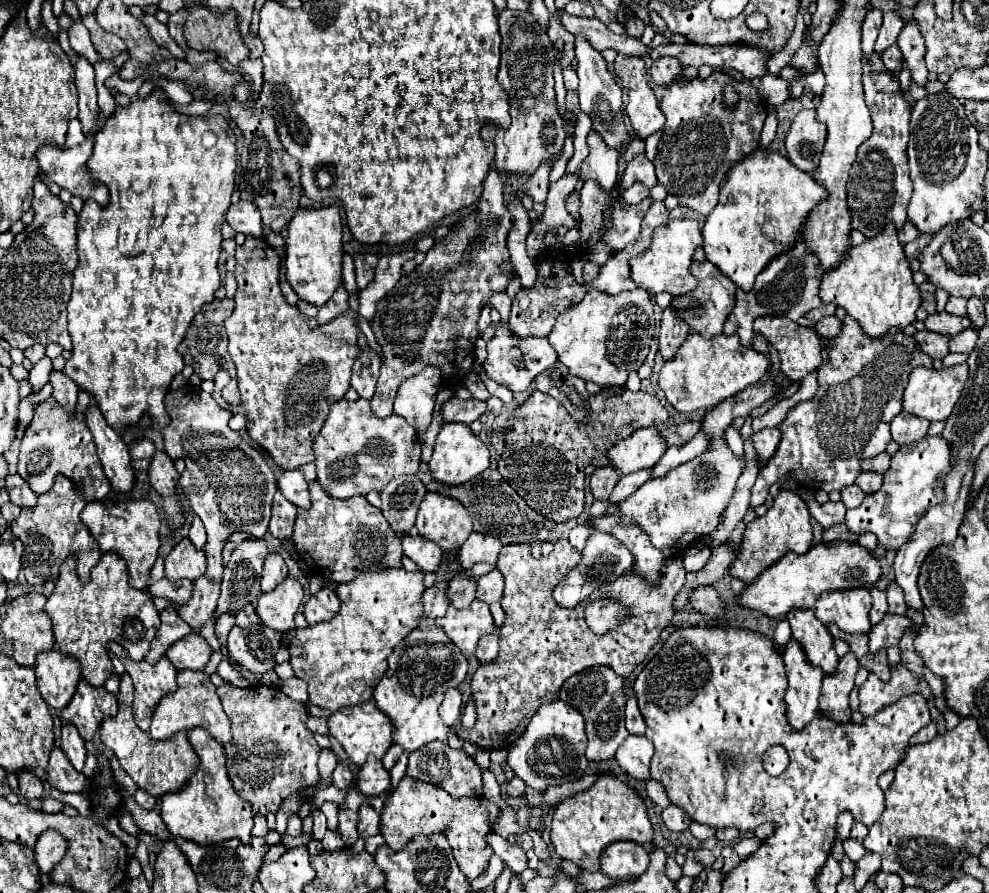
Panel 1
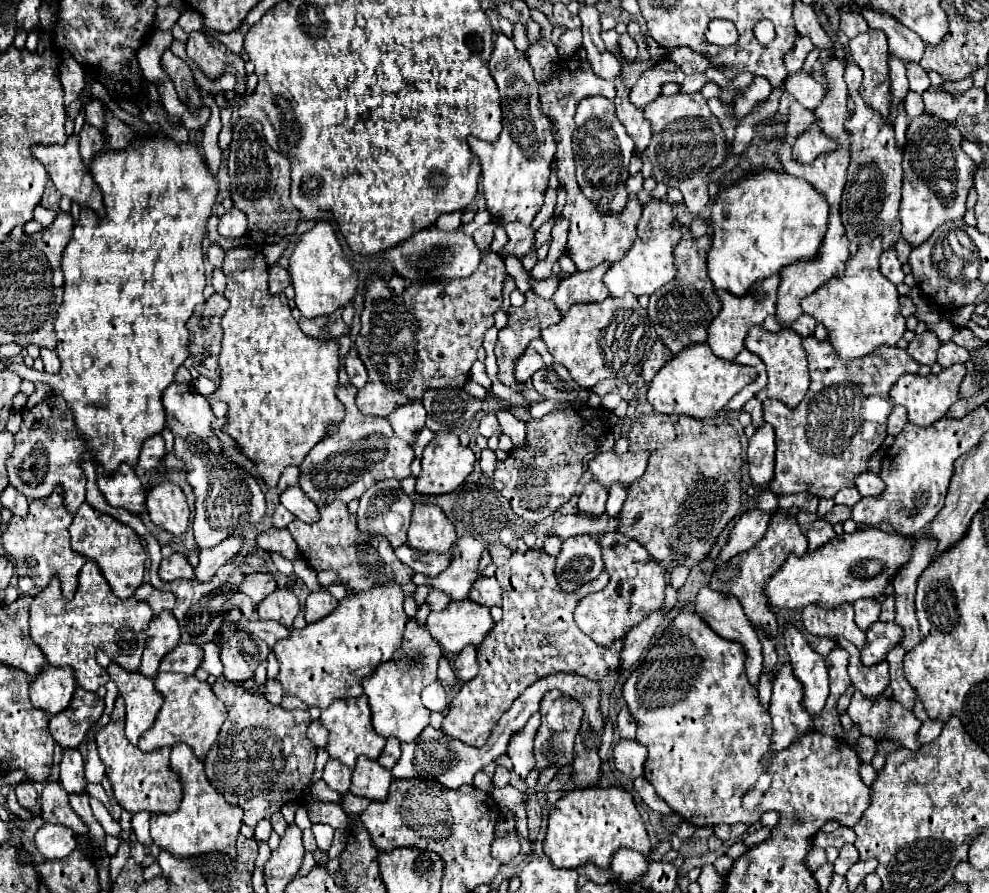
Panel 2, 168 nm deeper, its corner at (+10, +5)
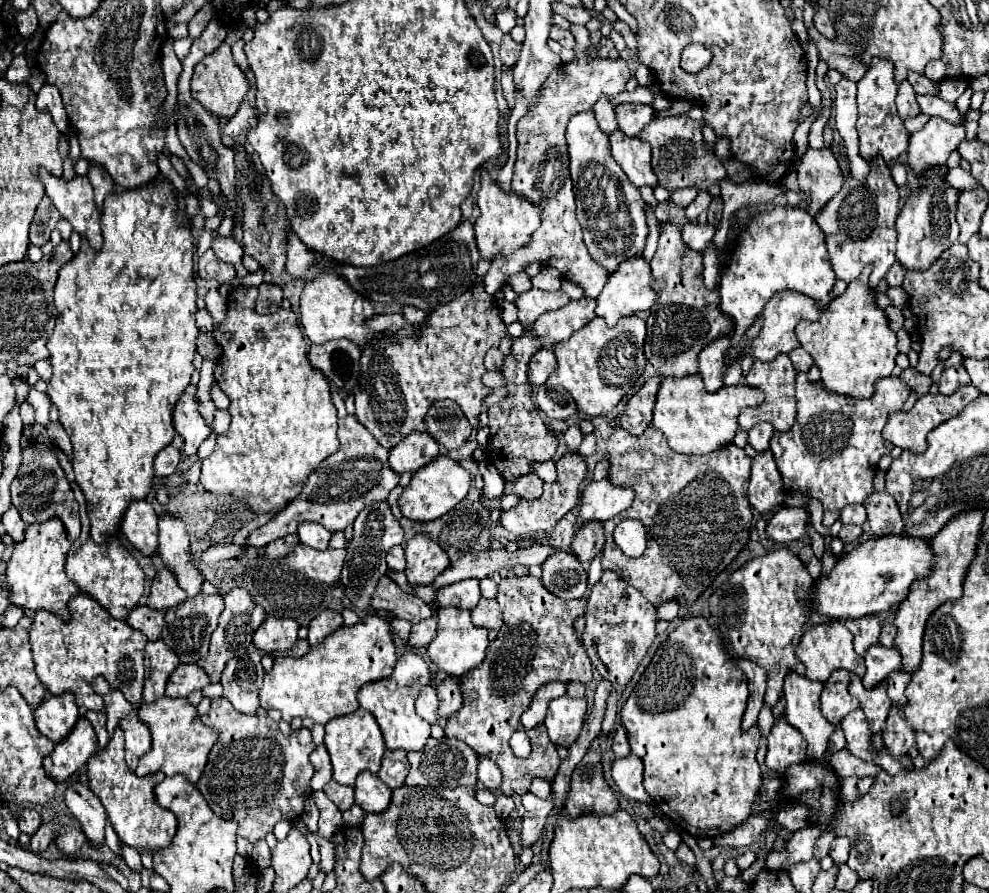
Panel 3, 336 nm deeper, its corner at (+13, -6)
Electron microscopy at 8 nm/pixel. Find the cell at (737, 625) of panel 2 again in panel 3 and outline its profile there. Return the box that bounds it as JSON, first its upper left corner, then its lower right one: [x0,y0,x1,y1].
[735,658,767,730]

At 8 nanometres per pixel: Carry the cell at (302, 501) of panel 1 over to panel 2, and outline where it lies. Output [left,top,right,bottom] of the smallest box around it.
[280,485,316,523]

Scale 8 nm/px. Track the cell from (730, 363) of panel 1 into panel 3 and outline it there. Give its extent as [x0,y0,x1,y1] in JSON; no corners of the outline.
[653,376,763,454]

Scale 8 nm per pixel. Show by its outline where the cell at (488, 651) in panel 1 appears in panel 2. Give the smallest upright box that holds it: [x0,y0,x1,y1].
[454,645,478,683]

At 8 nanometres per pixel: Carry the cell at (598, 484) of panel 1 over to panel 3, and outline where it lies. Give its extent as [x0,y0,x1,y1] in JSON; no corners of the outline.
[571,524,605,566]

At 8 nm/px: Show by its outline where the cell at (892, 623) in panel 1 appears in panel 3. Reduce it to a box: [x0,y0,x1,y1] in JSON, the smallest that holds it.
[863,644,901,688]

